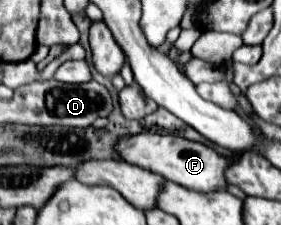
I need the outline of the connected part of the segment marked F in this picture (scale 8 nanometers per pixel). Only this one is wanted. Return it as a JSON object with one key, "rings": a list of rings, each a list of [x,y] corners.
{"rings":[[[151,133],[135,135],[135,139],[127,139],[127,143],[123,143],[123,159],[147,171],[155,171],[157,175],[163,175],[167,181],[183,185],[191,191],[201,191],[201,193],[225,191],[229,185],[225,177],[225,171],[231,165],[229,157],[219,155],[215,149],[203,143],[189,141],[177,135],[151,135]]]}

